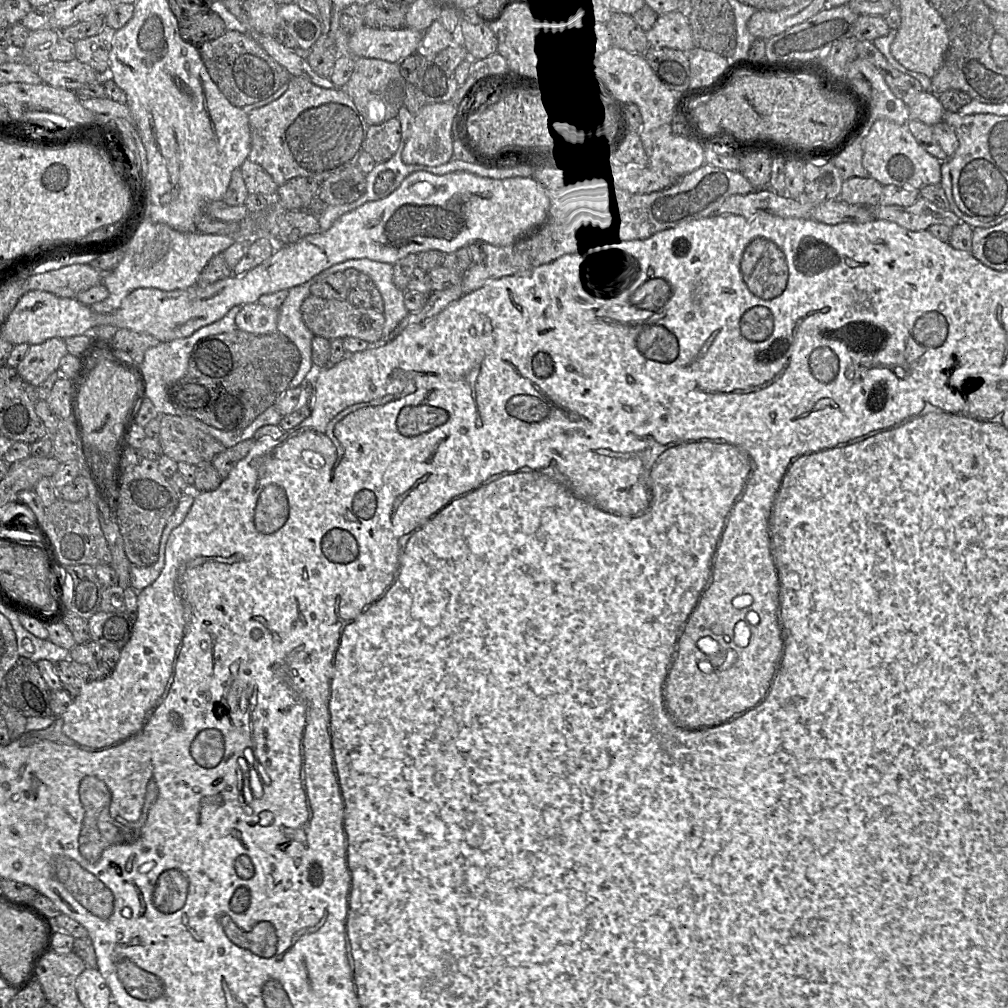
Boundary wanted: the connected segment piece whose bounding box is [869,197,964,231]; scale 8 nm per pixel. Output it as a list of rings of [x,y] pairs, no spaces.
[[[922,197],[910,206],[876,204],[869,207],[877,220],[888,220],[910,231],[927,230],[935,224],[954,227],[964,223],[952,211],[940,208]]]

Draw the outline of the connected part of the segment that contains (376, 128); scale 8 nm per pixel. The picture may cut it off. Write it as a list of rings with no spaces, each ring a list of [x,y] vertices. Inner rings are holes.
[[[392,118],[382,124],[369,126],[365,151],[376,163],[383,163],[393,157],[400,145],[400,141],[400,122],[397,118]]]

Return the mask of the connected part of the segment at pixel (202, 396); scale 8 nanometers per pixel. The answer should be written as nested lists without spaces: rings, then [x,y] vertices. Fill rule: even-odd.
[[[236,329],[209,336],[195,346],[186,374],[168,389],[168,397],[180,416],[193,416],[223,431],[240,431],[282,397],[301,364],[297,346],[279,331],[256,335]]]

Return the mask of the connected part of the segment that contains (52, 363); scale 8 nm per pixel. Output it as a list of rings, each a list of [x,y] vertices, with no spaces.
[[[51,338],[37,345],[30,345],[25,357],[17,365],[16,371],[29,384],[38,387],[47,377],[58,370],[61,359],[68,354],[64,339]]]

